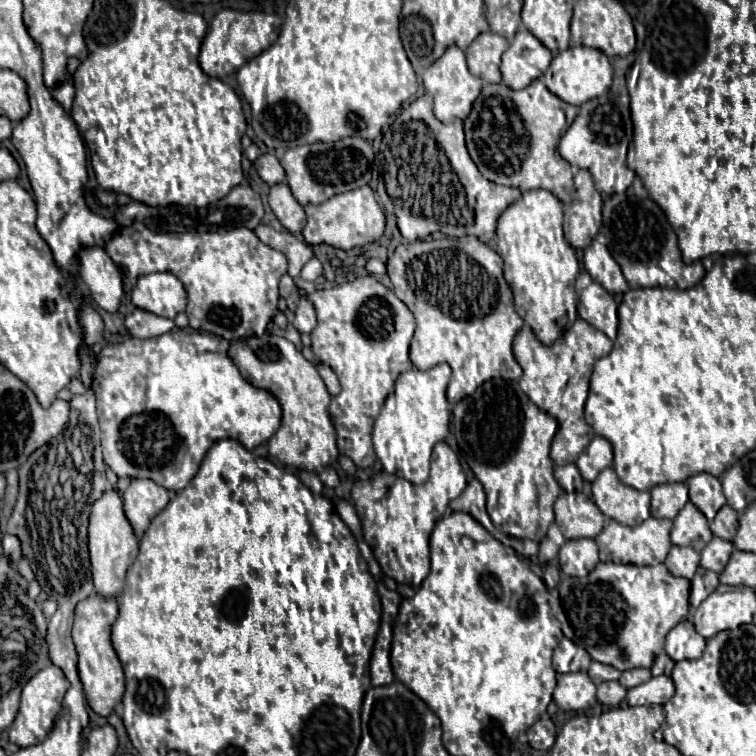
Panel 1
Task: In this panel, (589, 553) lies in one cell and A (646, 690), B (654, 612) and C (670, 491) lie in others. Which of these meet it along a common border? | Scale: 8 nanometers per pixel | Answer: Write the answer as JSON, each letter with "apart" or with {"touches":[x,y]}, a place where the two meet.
{"A":"apart","B":{"touches":[584,576]},"C":"apart"}

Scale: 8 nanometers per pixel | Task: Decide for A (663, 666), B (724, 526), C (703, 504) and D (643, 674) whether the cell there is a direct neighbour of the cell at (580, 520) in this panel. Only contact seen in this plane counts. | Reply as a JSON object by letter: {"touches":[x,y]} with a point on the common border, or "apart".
{"A":"apart","B":"apart","C":"apart","D":"apart"}

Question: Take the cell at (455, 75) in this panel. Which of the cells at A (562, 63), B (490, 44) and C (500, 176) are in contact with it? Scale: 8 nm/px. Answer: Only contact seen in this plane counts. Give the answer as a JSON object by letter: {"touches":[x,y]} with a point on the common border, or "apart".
{"A":"apart","B":{"touches":[471,71]},"C":{"touches":[473,102]}}

